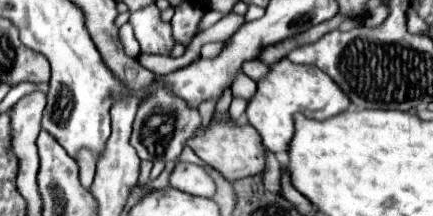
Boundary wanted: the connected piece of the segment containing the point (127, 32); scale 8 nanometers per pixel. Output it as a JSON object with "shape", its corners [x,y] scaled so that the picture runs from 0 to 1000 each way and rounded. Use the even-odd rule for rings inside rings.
{"shape":[[[284,111],[275,130],[275,194],[279,194],[279,213],[284,213],[284,231],[298,269],[321,269],[326,222],[321,222],[321,194],[316,194],[316,176],[307,157],[307,130],[298,111]]]}

